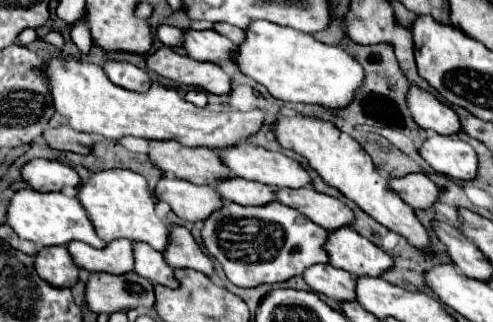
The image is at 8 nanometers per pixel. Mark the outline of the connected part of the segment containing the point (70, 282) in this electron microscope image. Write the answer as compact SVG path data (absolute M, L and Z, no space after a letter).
M52 246L34 256L38 274L58 288L72 288L80 278L80 266L72 260L66 246Z

